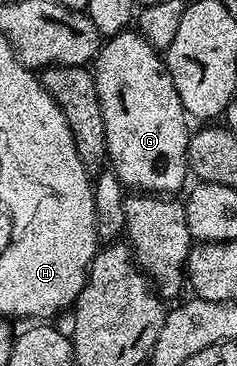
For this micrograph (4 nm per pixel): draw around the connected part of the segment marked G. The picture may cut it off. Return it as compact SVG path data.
M137 30L119 32L100 47L93 61L93 75L97 86L97 98L101 102L101 114L105 118L107 160L115 177L124 189L139 194L175 194L189 180L187 166L187 142L189 117L181 106L177 86L167 73L164 57Z

